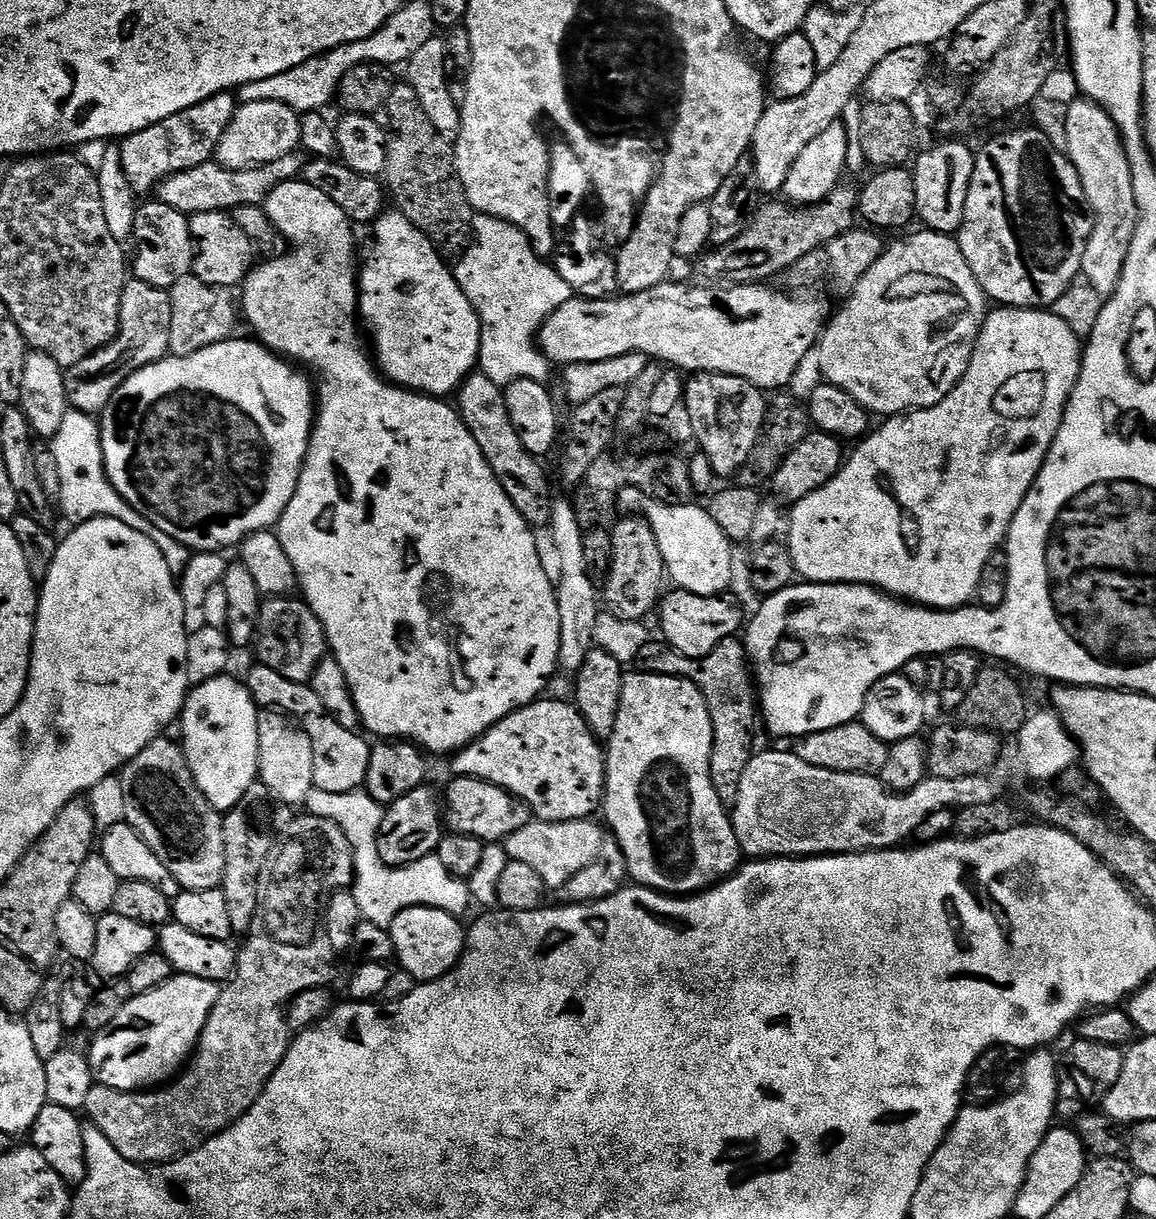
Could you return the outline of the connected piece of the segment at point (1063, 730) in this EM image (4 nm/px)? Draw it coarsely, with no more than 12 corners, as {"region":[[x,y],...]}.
{"region":[[1055,711],[966,778],[875,776],[757,751],[731,805],[748,858],[895,848],[938,810],[1078,764]]}

